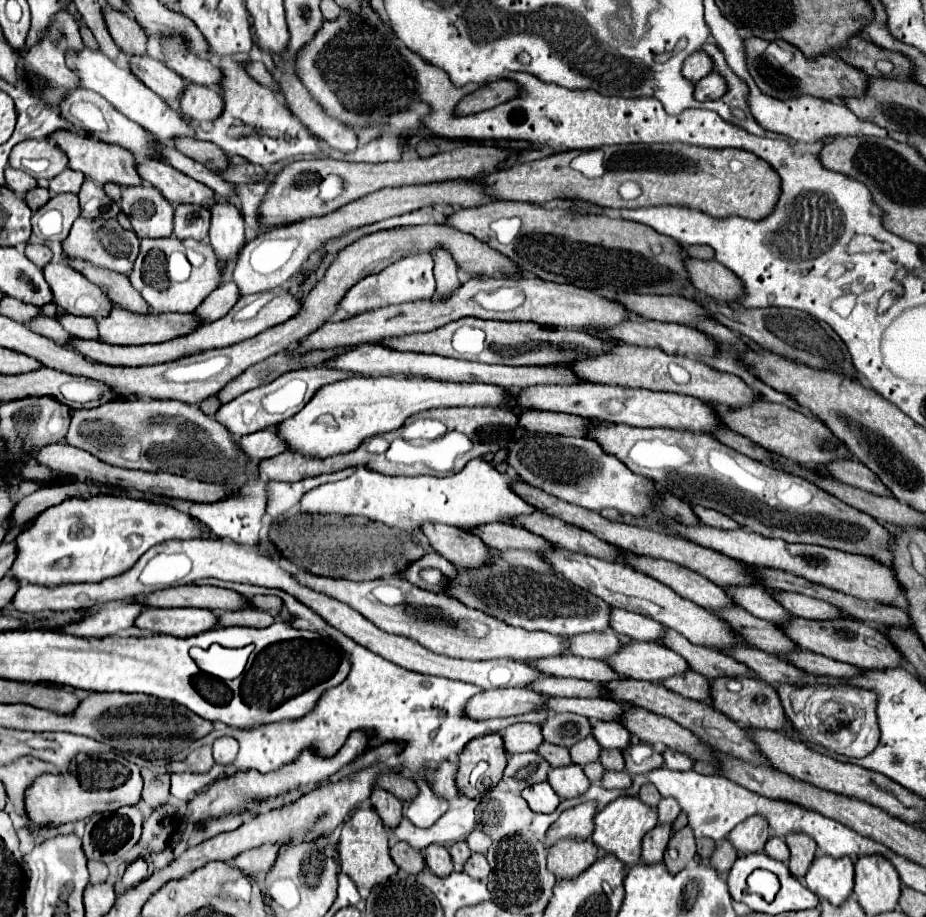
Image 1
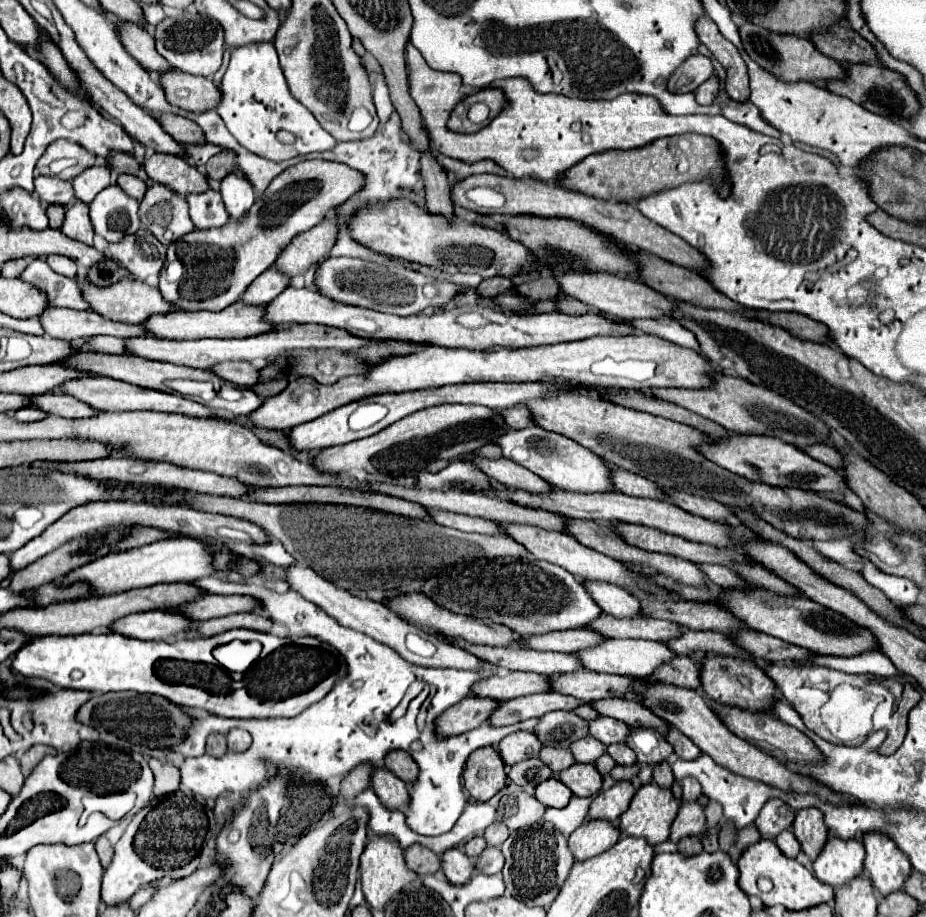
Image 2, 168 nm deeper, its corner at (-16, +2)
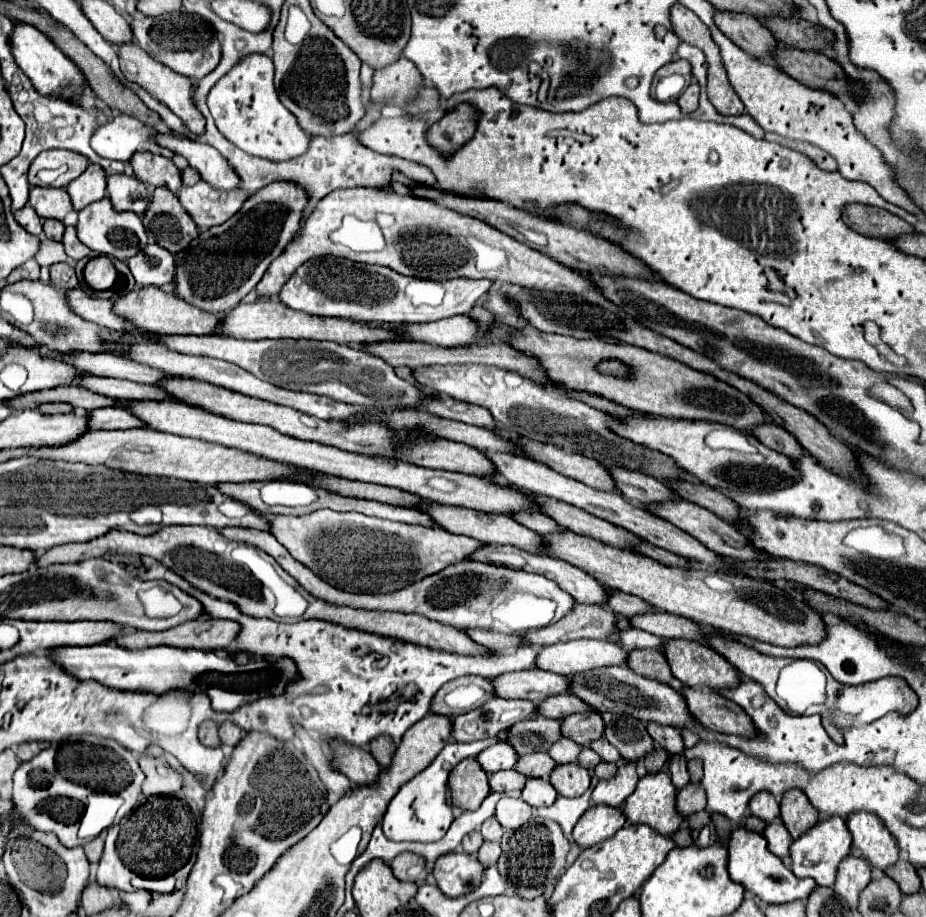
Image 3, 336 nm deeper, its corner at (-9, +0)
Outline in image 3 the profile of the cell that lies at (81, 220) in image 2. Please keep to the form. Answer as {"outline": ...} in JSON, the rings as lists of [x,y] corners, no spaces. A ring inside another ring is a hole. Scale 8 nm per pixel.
{"outline":[[[65,228],[65,234],[63,234],[63,246],[65,246],[65,252],[67,256],[71,256],[75,262],[79,262],[81,258],[89,256],[89,248],[85,244],[79,242],[77,234],[75,234],[75,228]]]}

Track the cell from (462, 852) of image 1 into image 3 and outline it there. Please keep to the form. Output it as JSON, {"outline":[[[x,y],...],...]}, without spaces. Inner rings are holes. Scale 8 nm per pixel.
{"outline":[[[469,832],[465,838],[463,838],[463,850],[467,852],[467,854],[477,854],[477,850],[481,848],[481,844],[483,844],[483,836],[481,836],[481,832]]]}

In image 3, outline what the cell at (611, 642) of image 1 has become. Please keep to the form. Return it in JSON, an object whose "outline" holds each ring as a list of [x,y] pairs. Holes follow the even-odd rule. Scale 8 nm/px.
{"outline":[[[469,628],[465,630],[465,634],[485,646],[487,650],[507,650],[507,648],[517,648],[517,636],[509,636],[509,634],[501,634],[501,632],[493,632],[493,630],[481,630],[481,628]]]}

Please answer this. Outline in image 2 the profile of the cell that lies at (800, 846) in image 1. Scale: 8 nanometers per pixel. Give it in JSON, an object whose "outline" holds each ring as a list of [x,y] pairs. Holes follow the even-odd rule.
{"outline":[[[806,808],[796,814],[794,834],[802,846],[802,852],[814,862],[828,840],[828,828],[824,824],[824,814],[818,808]]]}

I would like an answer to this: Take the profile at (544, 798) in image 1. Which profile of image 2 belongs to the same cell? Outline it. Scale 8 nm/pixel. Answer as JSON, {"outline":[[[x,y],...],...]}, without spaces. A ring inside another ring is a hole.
{"outline":[[[552,778],[536,786],[536,798],[548,808],[564,808],[570,802],[572,792],[558,778]]]}

